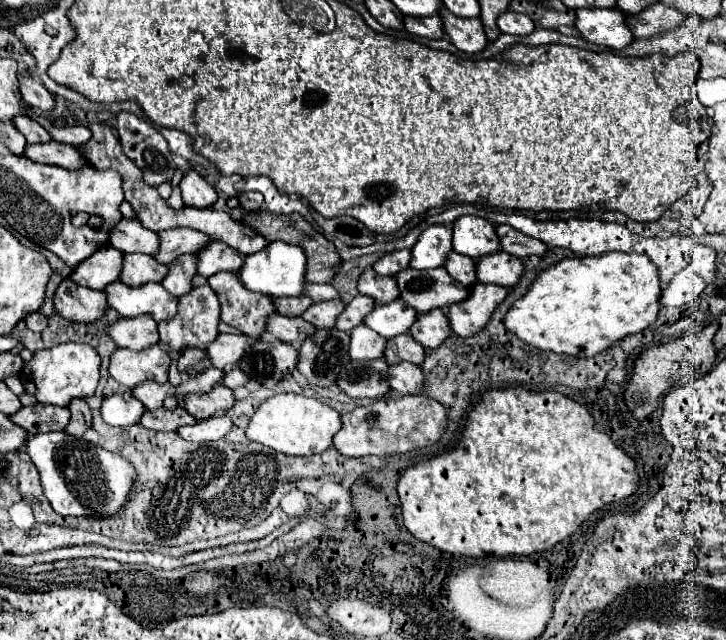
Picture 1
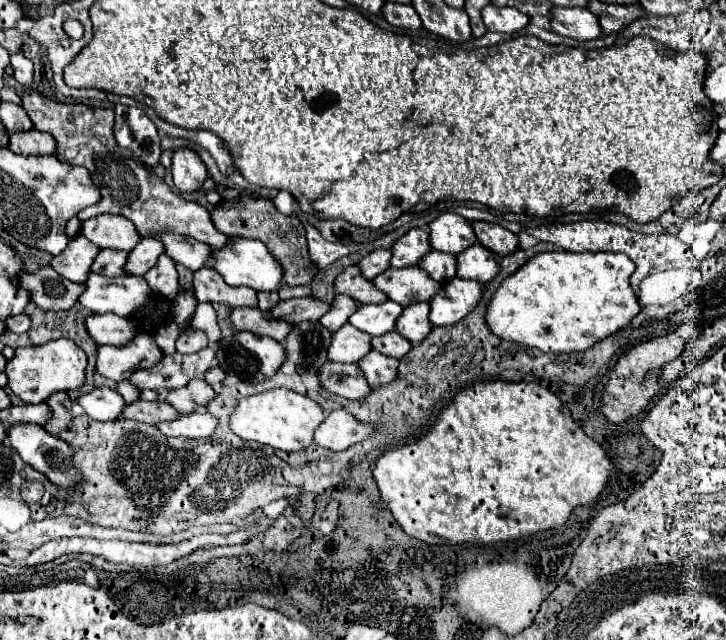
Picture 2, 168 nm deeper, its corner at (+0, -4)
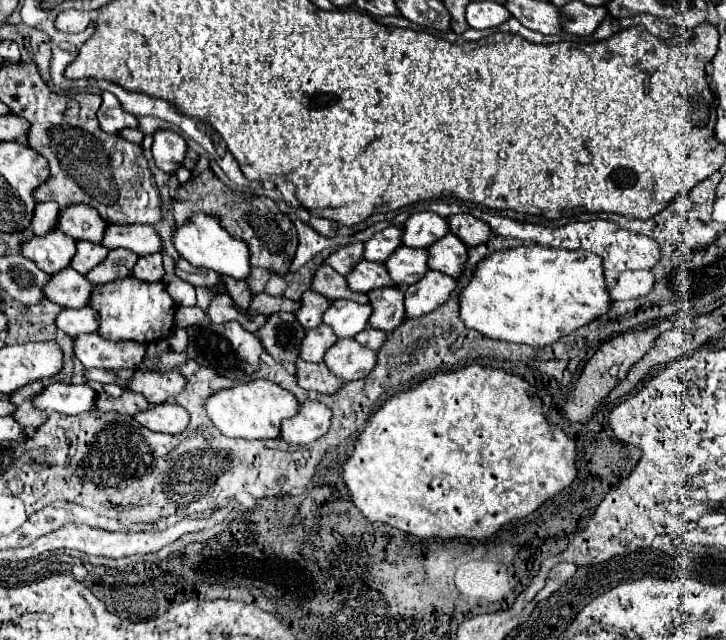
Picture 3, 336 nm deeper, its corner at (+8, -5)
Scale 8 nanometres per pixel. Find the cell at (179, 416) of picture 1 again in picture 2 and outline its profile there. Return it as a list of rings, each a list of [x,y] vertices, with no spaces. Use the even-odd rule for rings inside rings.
[[[134,401],[122,409],[122,417],[136,419],[136,421],[150,423],[150,425],[158,425],[162,421],[176,419],[178,413],[166,401]]]

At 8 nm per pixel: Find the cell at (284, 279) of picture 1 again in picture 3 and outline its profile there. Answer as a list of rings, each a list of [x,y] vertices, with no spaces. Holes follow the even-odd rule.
[[[198,214],[194,216],[192,224],[186,226],[176,226],[174,228],[174,246],[178,254],[188,260],[196,268],[204,270],[214,270],[222,276],[230,276],[234,280],[246,280],[250,276],[250,250],[242,240],[232,238],[212,216]]]

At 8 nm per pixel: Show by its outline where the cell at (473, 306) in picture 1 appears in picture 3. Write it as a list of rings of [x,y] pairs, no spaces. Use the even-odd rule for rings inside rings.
[[[428,270],[420,282],[406,286],[404,290],[406,318],[420,318],[438,310],[450,298],[454,288],[456,288],[454,278],[442,272]]]

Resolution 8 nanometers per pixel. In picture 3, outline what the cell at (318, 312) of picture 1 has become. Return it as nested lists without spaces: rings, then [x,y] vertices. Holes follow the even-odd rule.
[[[254,294],[250,304],[250,314],[264,314],[272,316],[276,312],[296,312],[302,304],[288,300],[284,296],[268,296],[268,294]]]

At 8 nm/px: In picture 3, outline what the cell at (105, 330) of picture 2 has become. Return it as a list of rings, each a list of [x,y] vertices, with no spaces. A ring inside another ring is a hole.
[[[86,306],[86,308],[80,308],[80,310],[64,310],[62,314],[58,314],[58,320],[56,320],[58,328],[64,330],[68,336],[76,338],[80,334],[90,334],[90,332],[98,332],[98,326],[100,326],[100,316],[94,308]]]

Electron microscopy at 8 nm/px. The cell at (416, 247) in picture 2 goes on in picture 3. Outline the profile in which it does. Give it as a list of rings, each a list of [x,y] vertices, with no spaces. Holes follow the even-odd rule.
[[[390,226],[382,232],[376,232],[368,240],[368,246],[364,244],[364,258],[370,262],[386,262],[400,246],[402,246],[402,228]]]

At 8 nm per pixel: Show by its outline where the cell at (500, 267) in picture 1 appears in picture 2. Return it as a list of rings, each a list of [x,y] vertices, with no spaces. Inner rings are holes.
[[[474,243],[474,247],[468,247],[466,251],[462,251],[462,255],[456,255],[456,277],[460,279],[488,283],[498,271],[500,267],[494,259],[494,253],[480,243]]]

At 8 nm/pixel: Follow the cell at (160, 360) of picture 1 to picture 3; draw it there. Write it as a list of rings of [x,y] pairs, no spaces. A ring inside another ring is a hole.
[[[82,334],[74,338],[74,354],[84,364],[84,368],[138,370],[146,356],[146,344],[132,340],[112,342],[98,334]]]

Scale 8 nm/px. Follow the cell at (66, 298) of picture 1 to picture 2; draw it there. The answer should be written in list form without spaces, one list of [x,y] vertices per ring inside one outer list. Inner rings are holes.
[[[40,267],[34,273],[20,271],[18,275],[20,285],[30,293],[32,301],[48,311],[70,309],[86,289],[80,283],[70,283],[68,279],[62,279],[50,267]]]

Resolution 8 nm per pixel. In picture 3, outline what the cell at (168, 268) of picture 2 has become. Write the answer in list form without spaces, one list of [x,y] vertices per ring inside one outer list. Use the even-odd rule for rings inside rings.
[[[148,254],[148,256],[140,256],[134,270],[132,270],[134,278],[142,280],[142,282],[160,282],[164,276],[164,268],[162,268],[162,254]]]

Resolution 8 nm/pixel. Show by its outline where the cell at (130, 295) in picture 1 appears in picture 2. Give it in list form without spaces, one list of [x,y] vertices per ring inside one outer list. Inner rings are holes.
[[[90,273],[86,279],[86,291],[80,295],[80,303],[92,313],[116,313],[120,317],[134,315],[140,307],[152,303],[152,291],[142,277],[104,277]]]

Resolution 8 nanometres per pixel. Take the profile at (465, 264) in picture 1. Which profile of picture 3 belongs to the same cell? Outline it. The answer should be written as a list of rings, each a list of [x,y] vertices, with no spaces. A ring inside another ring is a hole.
[[[402,246],[398,248],[398,252],[394,252],[394,256],[390,256],[390,260],[386,260],[386,268],[396,284],[410,286],[428,272],[426,260],[428,260],[426,250]]]

